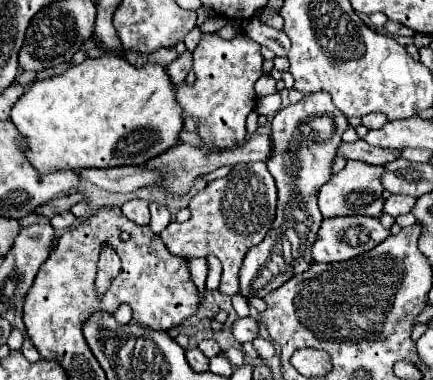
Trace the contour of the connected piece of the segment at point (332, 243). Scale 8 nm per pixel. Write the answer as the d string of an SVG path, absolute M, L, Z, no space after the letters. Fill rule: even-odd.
M364 215L330 217L330 219L324 219L320 225L320 231L318 231L316 241L312 245L312 259L318 263L348 261L364 251L370 251L372 247L382 243L388 235L390 235L390 229L382 227L380 219L376 219L376 217L364 217Z

